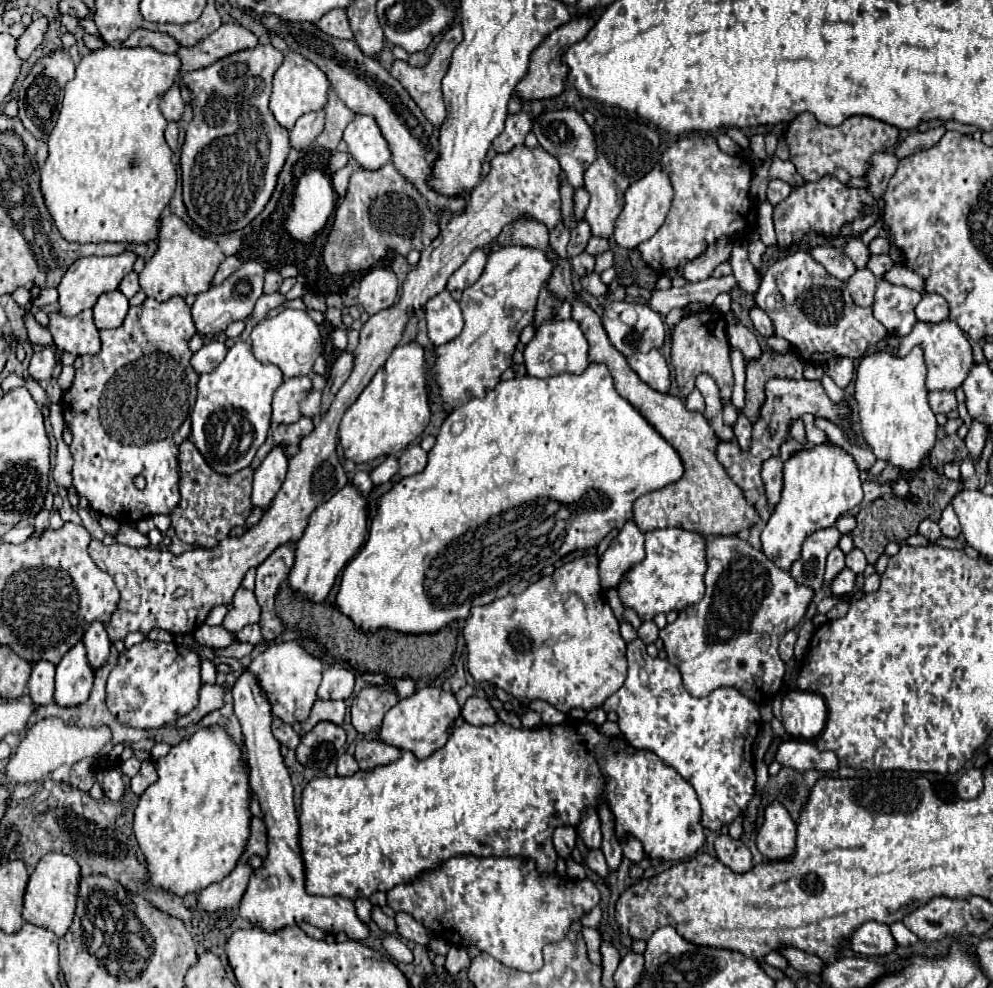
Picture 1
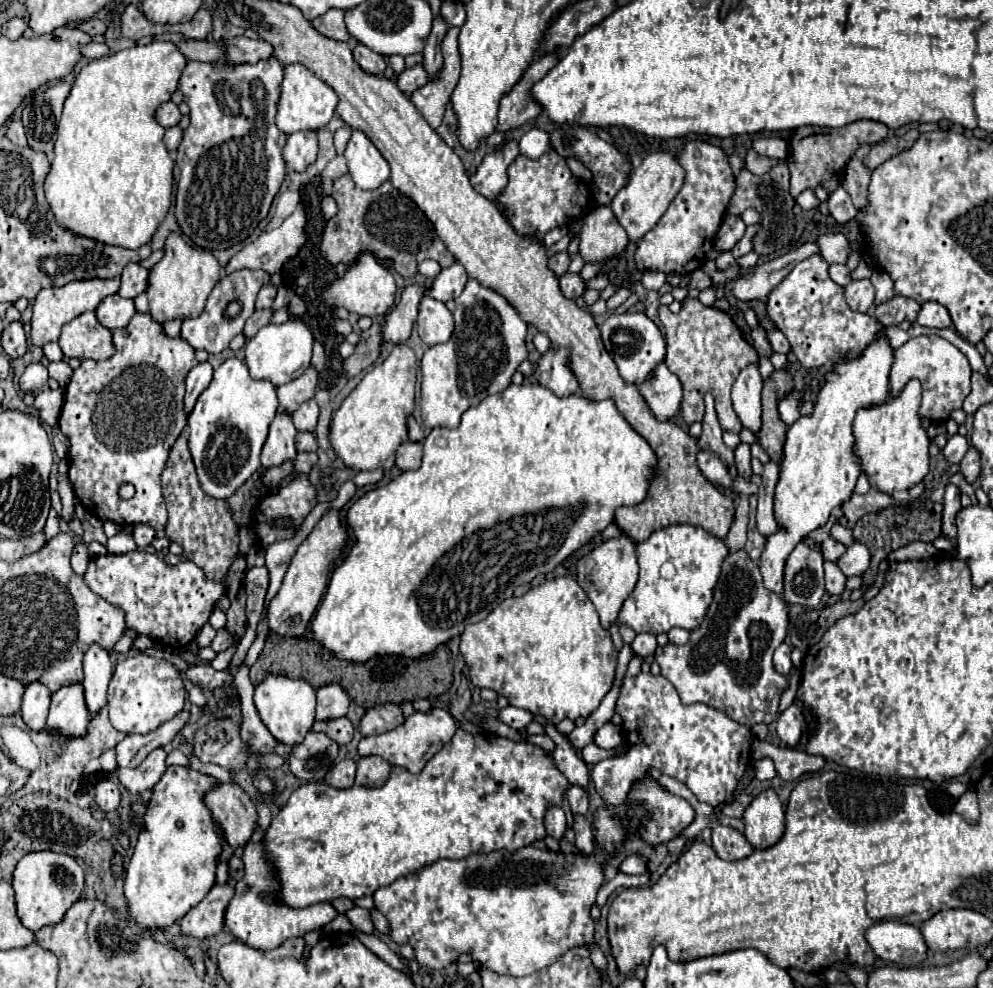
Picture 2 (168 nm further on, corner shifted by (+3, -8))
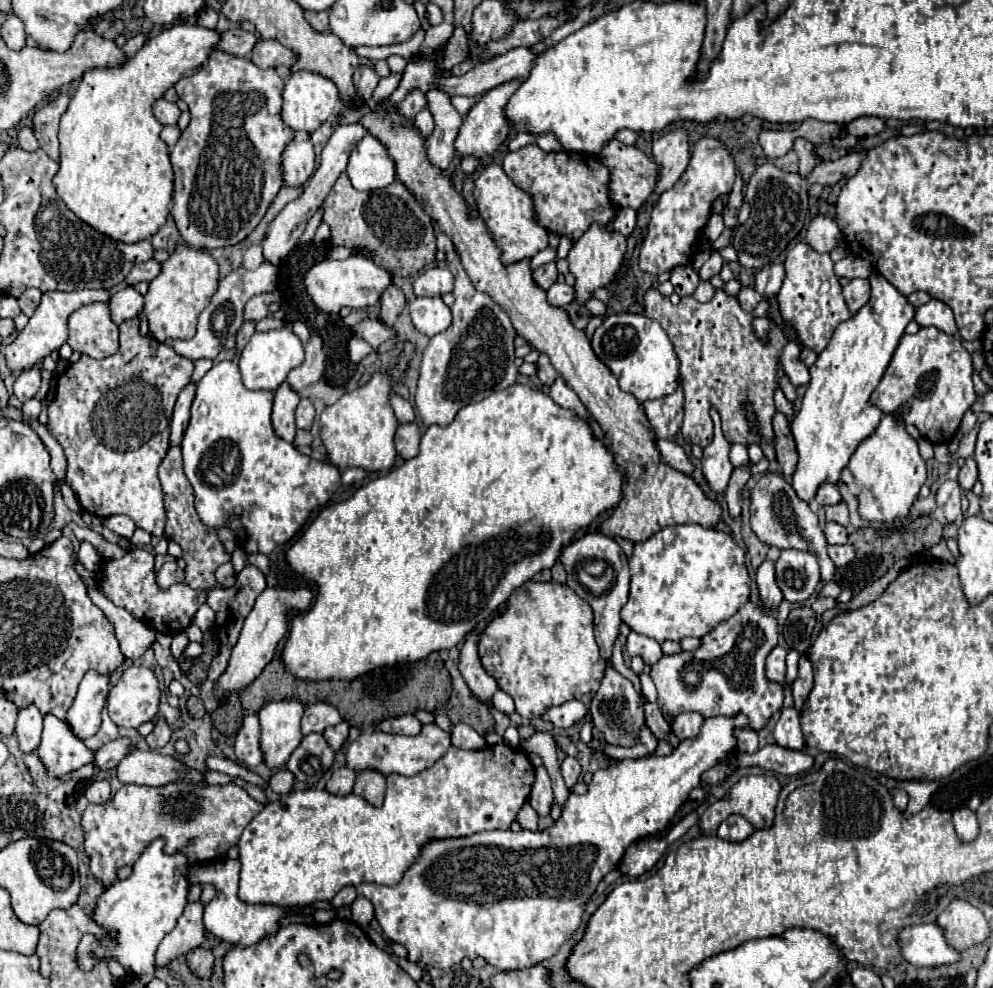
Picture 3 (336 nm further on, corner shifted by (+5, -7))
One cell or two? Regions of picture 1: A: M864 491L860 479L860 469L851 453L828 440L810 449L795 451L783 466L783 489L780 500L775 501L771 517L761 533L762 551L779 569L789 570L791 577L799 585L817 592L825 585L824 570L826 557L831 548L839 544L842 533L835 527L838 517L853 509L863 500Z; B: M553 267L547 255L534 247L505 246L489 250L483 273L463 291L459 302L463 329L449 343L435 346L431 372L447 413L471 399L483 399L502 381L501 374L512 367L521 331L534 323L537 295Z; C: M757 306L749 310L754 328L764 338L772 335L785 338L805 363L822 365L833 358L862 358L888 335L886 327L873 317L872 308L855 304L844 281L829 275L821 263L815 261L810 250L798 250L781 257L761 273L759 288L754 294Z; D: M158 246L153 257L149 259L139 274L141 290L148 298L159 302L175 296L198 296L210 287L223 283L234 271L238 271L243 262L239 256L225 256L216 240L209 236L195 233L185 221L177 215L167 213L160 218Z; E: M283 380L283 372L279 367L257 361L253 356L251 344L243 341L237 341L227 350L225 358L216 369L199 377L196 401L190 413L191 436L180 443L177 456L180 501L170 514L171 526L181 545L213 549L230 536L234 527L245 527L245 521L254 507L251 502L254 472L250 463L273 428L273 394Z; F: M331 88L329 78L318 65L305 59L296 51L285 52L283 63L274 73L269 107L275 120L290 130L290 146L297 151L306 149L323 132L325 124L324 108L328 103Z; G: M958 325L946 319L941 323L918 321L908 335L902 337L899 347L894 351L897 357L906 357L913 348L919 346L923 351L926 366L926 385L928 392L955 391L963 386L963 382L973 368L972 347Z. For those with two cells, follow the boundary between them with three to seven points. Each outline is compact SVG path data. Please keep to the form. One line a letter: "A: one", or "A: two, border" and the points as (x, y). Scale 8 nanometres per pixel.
A: two, border (834, 526), (826, 526), (812, 532), (799, 547), (798, 557), (788, 569)
B: one
C: two, border (757, 306), (770, 318), (773, 323), (774, 334)
D: two, border (226, 256), (213, 275), (212, 285)
E: two, border (190, 437), (204, 461), (220, 474), (228, 476), (249, 466)
F: two, border (323, 109), (306, 112), (294, 123), (290, 130)
G: one

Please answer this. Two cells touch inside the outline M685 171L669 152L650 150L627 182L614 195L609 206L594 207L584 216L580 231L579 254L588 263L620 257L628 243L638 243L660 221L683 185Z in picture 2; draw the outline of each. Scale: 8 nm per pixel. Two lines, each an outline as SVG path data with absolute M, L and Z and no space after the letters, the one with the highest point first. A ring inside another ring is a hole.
M650 150L636 169L633 168L627 182L614 195L608 208L614 212L619 225L628 235L629 243L638 243L660 221L683 185L685 171L669 152Z
M607 206L594 207L583 219L579 235L581 257L588 263L606 262L614 256L620 257L629 241L614 212Z

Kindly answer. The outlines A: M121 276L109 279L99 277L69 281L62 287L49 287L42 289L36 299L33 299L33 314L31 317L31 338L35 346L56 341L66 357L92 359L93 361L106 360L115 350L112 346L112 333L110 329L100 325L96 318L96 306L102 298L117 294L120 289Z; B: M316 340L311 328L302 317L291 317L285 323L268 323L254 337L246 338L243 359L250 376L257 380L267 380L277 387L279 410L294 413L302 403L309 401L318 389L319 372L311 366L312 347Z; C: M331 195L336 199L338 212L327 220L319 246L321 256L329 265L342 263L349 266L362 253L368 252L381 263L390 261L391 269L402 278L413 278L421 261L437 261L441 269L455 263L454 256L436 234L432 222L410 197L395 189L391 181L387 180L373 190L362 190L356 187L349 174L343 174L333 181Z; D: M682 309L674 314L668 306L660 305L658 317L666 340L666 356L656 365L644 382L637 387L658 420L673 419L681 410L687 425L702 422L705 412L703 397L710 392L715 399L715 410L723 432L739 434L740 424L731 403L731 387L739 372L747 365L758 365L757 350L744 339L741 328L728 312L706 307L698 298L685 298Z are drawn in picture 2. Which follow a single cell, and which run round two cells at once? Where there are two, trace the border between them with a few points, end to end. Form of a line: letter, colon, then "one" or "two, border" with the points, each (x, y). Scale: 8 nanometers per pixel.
A: two, border (94, 311), (87, 310), (67, 322), (61, 328), (57, 341)
B: two, border (310, 365), (302, 374), (281, 384), (277, 388)
C: one
D: two, border (664, 360), (667, 368), (681, 385), (681, 409)

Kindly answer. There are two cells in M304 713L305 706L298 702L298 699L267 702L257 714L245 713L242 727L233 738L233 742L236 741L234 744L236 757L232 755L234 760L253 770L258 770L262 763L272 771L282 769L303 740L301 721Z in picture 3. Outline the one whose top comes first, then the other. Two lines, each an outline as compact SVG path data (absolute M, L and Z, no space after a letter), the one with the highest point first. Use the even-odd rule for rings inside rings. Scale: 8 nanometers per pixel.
M298 699L267 702L257 717L260 723L260 750L263 763L272 771L282 769L290 756L300 746L302 716L305 706Z
M245 713L242 727L233 738L234 755L237 763L253 770L258 770L263 763L263 754L260 750L260 723L257 714Z

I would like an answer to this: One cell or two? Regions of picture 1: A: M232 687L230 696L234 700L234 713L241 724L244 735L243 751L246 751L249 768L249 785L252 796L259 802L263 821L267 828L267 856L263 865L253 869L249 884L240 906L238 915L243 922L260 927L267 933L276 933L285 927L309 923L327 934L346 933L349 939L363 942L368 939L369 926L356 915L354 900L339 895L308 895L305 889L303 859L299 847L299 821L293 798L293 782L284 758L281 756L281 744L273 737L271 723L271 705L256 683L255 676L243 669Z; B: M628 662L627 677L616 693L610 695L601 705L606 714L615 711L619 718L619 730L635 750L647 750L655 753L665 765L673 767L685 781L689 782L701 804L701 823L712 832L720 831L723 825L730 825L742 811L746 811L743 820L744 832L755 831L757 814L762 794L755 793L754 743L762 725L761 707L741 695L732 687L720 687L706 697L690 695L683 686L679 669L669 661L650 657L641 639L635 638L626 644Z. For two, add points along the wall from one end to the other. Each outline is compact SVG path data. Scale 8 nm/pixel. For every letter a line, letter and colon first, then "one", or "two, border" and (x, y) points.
A: one
B: one

